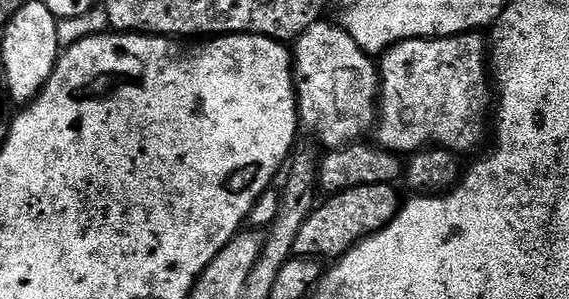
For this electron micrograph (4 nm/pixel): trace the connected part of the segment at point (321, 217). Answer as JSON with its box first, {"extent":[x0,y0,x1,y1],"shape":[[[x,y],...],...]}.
{"extent":[295,184,401,258],"shape":[[[366,184],[328,195],[327,201],[324,204],[322,201],[313,209],[305,226],[301,226],[301,234],[297,234],[295,243],[295,255],[312,258],[318,256],[338,258],[345,255],[359,241],[372,236],[374,232],[379,232],[389,222],[393,222],[401,207],[397,189],[395,184]]]}

